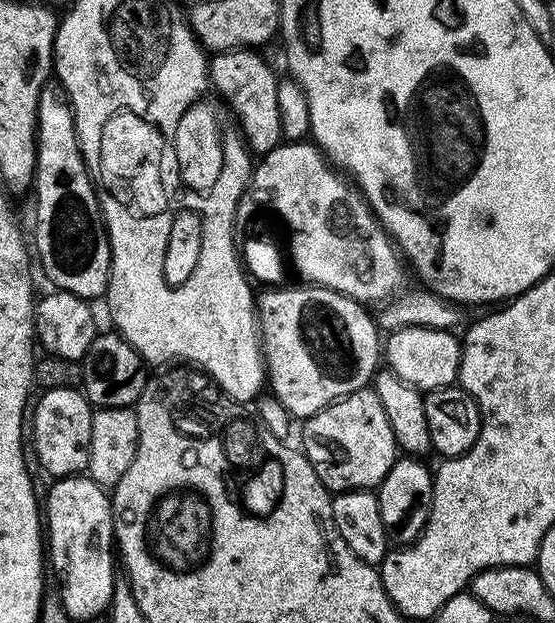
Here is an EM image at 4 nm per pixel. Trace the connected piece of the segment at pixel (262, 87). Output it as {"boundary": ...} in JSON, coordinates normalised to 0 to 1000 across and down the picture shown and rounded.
{"boundary":[[[461,77],[411,79],[400,85],[386,85],[377,91],[377,133],[386,149],[413,170],[443,228],[458,247],[486,246],[494,236],[510,226],[510,191],[503,178],[503,117],[497,117]]]}

